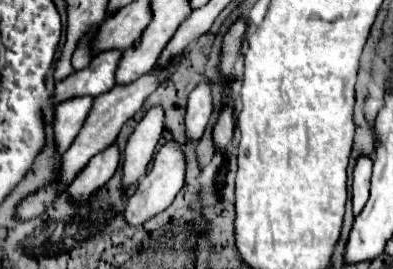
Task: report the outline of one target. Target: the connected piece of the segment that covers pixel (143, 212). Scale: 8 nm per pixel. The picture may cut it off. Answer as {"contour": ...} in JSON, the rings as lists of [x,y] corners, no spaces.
{"contour":[[[173,138],[165,140],[165,144],[161,144],[161,148],[155,154],[153,170],[139,182],[137,194],[131,196],[131,200],[123,212],[125,220],[129,224],[141,224],[141,222],[149,220],[151,216],[159,214],[161,210],[165,210],[173,202],[177,192],[183,188],[183,180],[185,180],[185,152],[177,140],[173,140]]]}

